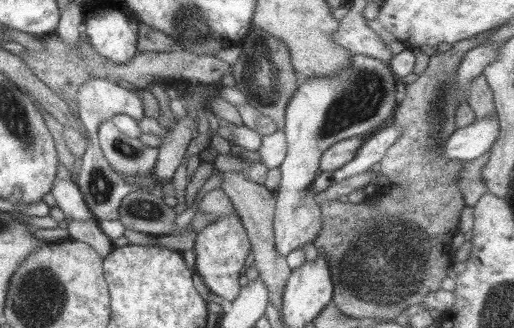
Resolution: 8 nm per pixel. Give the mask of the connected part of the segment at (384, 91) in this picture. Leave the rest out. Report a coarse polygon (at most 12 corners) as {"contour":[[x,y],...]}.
{"contour":[[362,54],[285,114],[277,254],[313,242],[323,152],[391,121],[401,79]]}

